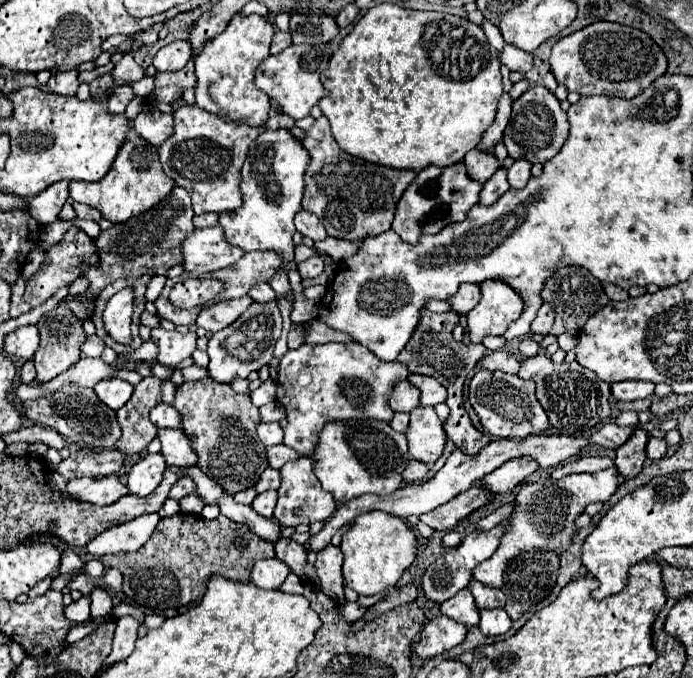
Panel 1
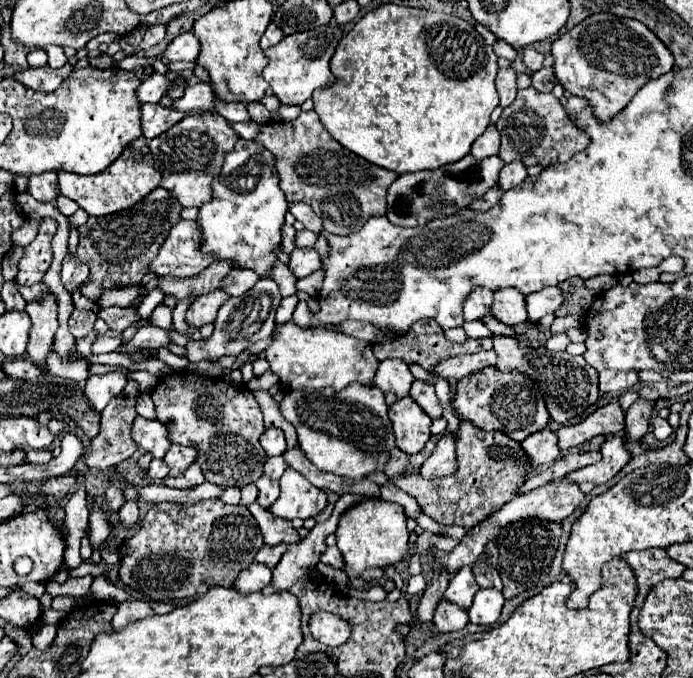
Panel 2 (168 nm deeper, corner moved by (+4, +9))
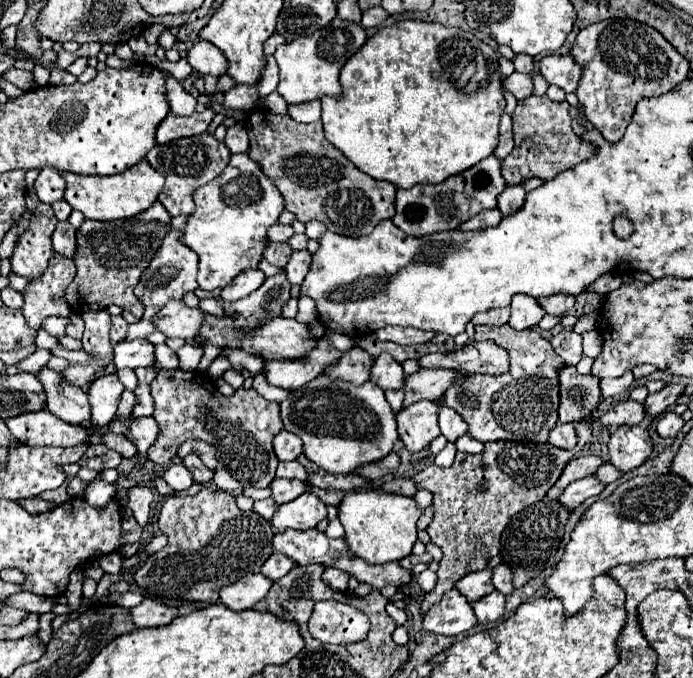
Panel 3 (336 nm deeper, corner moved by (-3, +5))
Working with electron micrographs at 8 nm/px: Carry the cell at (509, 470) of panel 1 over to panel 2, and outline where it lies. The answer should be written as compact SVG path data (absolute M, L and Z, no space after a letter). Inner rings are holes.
M544 428L544 430L528 436L522 442L522 448L528 454L532 466L552 464L560 456L560 448L556 444L556 432L550 428Z

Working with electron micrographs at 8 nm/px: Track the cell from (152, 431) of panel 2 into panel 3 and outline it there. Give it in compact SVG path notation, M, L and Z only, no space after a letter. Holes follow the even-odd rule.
M135 418L129 432L125 434L127 440L131 440L141 456L147 456L149 448L155 444L159 436L159 426L153 418Z

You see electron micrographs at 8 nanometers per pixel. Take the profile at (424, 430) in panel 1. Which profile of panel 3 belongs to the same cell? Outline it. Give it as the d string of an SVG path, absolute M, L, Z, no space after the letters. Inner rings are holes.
M423 400L403 408L397 414L397 430L401 442L409 452L425 450L439 436L435 402Z

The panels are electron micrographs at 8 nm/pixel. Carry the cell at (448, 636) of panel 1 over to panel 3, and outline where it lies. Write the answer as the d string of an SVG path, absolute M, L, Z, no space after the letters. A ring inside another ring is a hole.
M447 590L443 594L443 600L439 604L433 604L429 612L423 618L423 628L435 634L443 636L455 636L461 632L467 632L477 624L477 616L467 604L467 600L453 590Z

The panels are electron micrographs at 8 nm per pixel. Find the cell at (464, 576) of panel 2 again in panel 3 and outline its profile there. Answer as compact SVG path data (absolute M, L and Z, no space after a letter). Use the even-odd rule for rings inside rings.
M491 568L479 570L479 572L471 572L467 576L463 576L455 588L467 598L467 602L477 602L479 598L483 598L485 594L493 592L493 584L491 584Z

